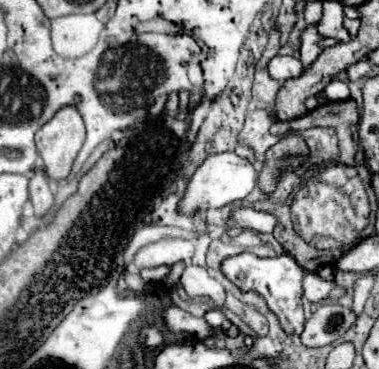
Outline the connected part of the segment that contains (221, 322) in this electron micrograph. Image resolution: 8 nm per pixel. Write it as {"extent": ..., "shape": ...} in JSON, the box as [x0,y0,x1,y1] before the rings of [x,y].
{"extent":[203,310,239,336],"shape":[[[209,310],[209,312],[205,312],[205,316],[203,316],[213,328],[221,328],[225,334],[229,334],[229,336],[237,336],[239,334],[239,330],[237,330],[237,326],[233,326],[219,310]]]}

